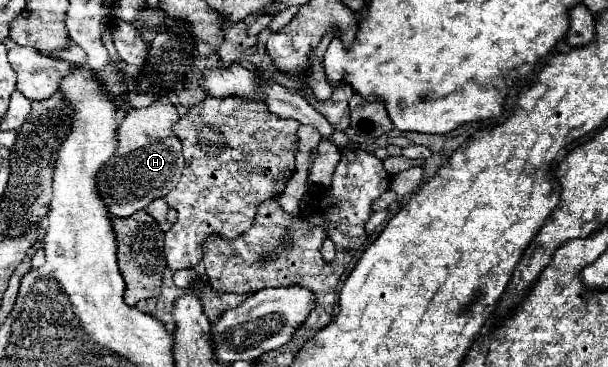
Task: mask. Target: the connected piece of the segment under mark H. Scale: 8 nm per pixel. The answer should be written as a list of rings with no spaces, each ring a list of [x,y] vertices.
[[[153,102],[147,108],[127,112],[117,130],[119,148],[99,172],[99,190],[111,216],[125,218],[135,214],[137,210],[143,210],[151,200],[163,198],[177,186],[185,166],[181,142],[173,134],[173,124],[177,120],[177,106],[163,102]]]

